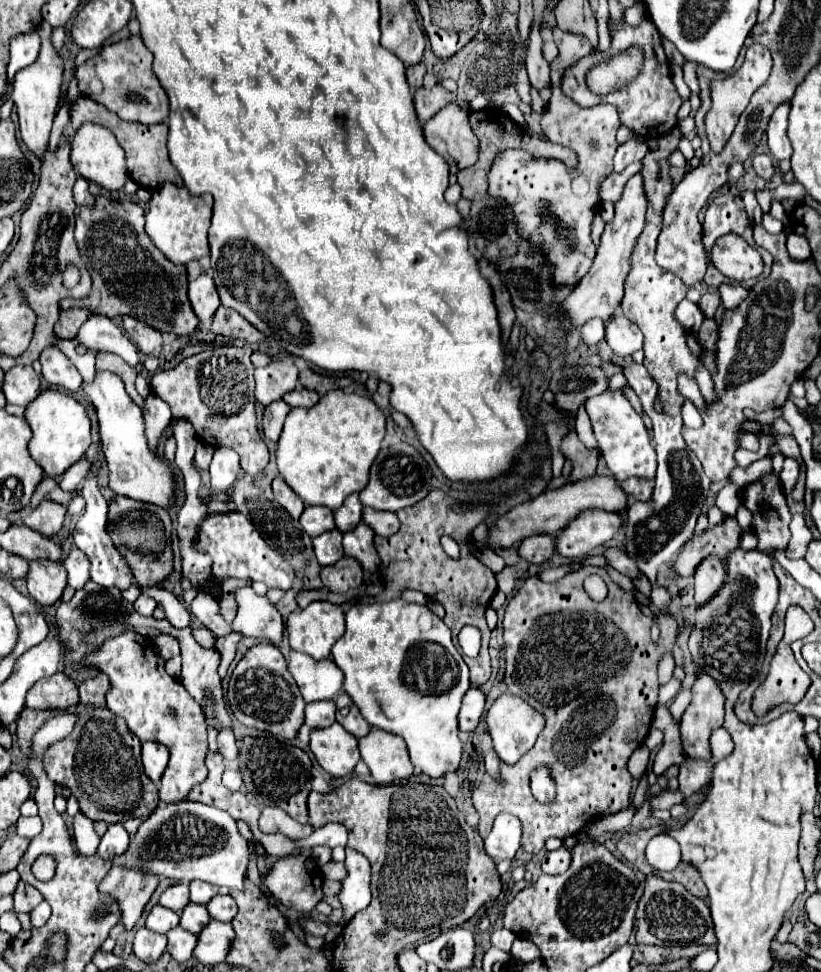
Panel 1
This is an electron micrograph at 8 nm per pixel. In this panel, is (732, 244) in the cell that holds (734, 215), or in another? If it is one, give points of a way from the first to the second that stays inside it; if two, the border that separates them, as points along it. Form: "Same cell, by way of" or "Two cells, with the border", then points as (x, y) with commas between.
Two cells, with the border (709, 254), (712, 252), (713, 247), (717, 243), (717, 240), (720, 237), (729, 233), (736, 233), (736, 235), (741, 235), (752, 247), (758, 248)

